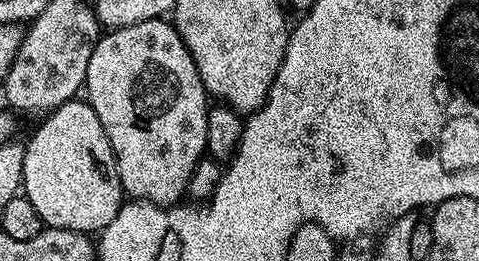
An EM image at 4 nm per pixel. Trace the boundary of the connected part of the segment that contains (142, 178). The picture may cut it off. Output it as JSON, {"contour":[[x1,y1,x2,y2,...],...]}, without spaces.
{"contour":[[164,17,152,18,110,31,110,34,102,33,98,37,97,43,93,45,91,60,87,64,83,90,84,93,89,93,88,104,95,116,99,116,103,132,107,132,122,191,130,199,149,202,152,206,176,206,186,197,191,176,206,153,207,116,210,107,205,106,205,86,202,85,193,58,178,37,172,21]]}

